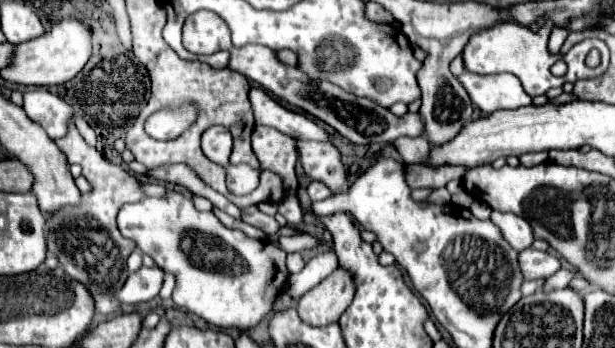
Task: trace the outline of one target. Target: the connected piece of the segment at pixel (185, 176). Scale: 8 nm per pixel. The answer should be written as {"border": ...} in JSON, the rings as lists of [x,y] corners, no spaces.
{"border":[[[175,163],[175,165],[161,165],[155,169],[147,169],[145,173],[147,177],[153,177],[157,181],[169,181],[169,183],[179,183],[185,185],[193,195],[205,197],[209,199],[217,209],[229,213],[231,217],[239,219],[239,209],[235,205],[231,205],[221,193],[217,193],[215,189],[211,189],[207,183],[201,181],[201,177],[185,163]]]}

